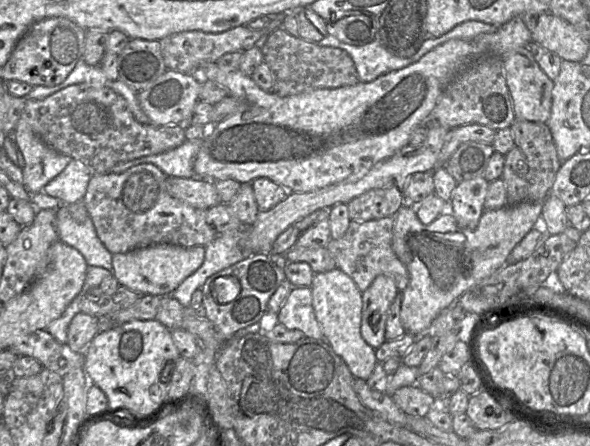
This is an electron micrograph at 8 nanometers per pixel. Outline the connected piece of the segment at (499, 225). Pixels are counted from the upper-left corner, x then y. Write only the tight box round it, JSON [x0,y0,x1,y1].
[392,200,542,337]

